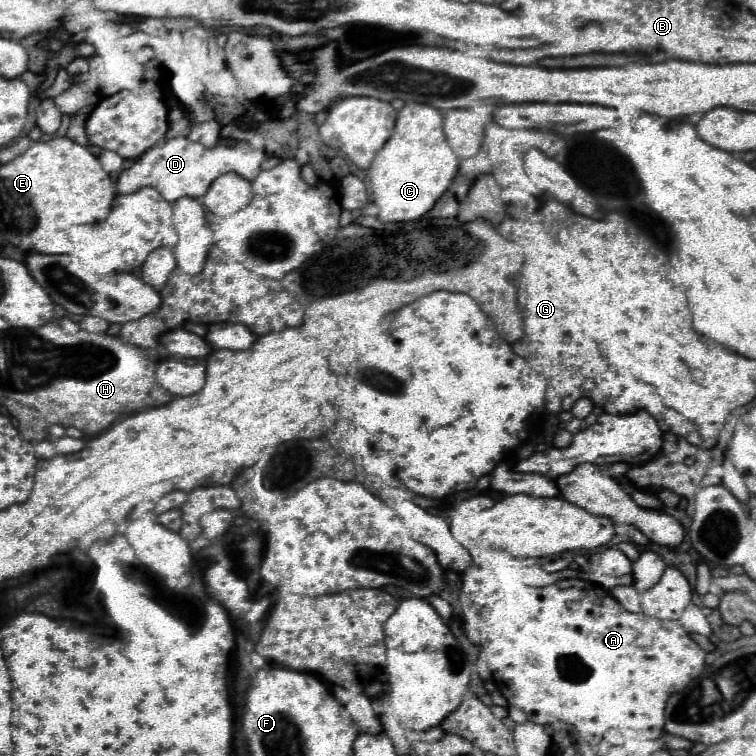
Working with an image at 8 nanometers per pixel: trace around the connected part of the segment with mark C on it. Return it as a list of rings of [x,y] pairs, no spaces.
[[[406,104],[398,112],[394,134],[388,138],[388,142],[382,146],[372,166],[368,168],[372,200],[380,210],[378,218],[382,222],[407,223],[424,216],[434,206],[436,198],[440,198],[450,188],[456,172],[458,172],[458,156],[452,152],[452,148],[446,142],[442,112],[430,104]]]

